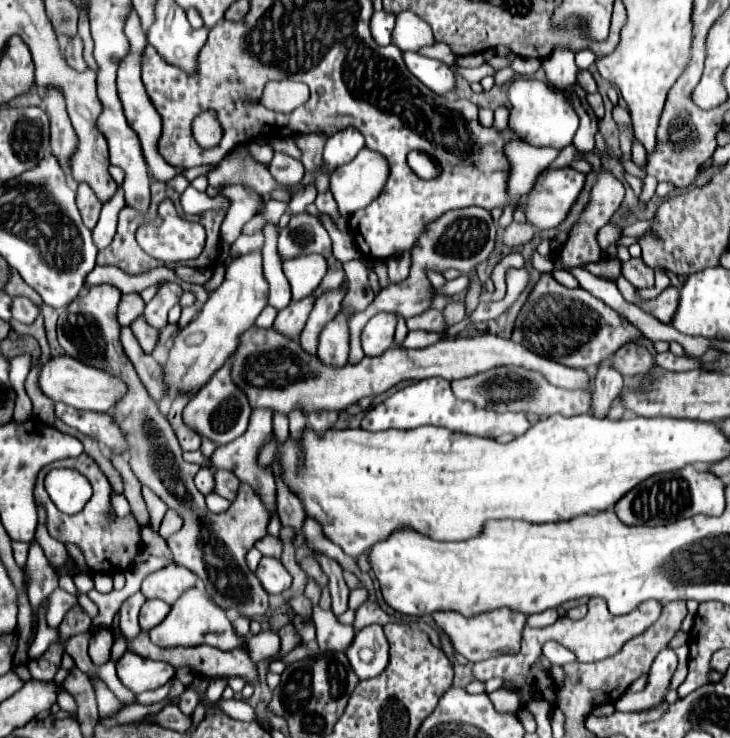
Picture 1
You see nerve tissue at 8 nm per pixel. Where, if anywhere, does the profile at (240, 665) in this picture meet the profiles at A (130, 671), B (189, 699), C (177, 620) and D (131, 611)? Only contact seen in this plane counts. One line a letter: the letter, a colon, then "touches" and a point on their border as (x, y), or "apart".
A: touches (152, 659)
B: apart
C: touches (190, 646)
D: touches (135, 637)

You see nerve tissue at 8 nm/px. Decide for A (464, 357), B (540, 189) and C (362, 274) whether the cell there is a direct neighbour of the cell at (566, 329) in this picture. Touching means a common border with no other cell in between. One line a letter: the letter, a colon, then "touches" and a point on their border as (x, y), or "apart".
A: touches (546, 357)
B: apart
C: apart

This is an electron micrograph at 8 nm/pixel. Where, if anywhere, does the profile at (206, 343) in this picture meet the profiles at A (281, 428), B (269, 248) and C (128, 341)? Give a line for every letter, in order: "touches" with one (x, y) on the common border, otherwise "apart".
A: apart
B: touches (264, 277)
C: touches (163, 382)

